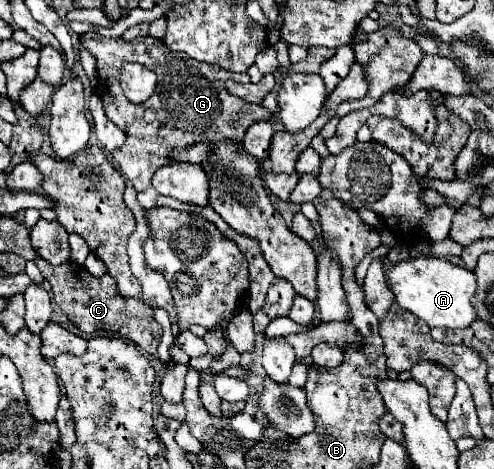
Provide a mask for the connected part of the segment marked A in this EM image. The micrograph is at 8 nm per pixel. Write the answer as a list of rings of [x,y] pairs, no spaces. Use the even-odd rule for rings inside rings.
[[[419,257],[395,263],[391,269],[385,269],[385,281],[393,293],[397,305],[415,317],[423,319],[429,327],[445,329],[463,329],[477,319],[475,309],[471,307],[471,297],[477,291],[477,281],[473,271],[457,267],[447,259],[437,257]]]

